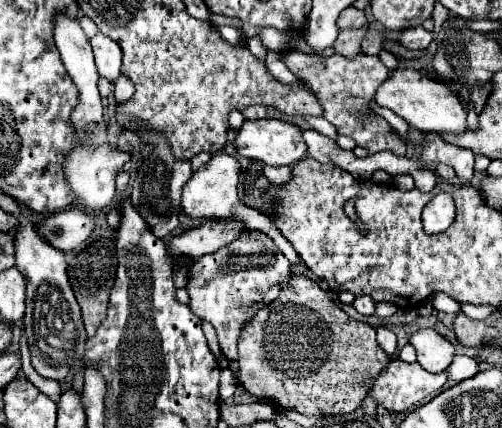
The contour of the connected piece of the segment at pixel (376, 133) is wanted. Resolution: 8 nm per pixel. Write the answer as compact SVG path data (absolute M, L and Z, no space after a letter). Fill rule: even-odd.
M285 51L281 55L289 71L297 79L303 79L307 85L311 85L311 89L315 89L325 111L323 117L329 123L333 123L341 135L353 137L359 147L365 147L369 151L369 155L379 151L405 155L405 143L399 137L395 137L389 131L391 127L387 125L387 121L375 115L369 107L369 103L375 97L375 89L389 75L389 69L379 61L379 57L359 53L355 59L345 59L338 54L333 54L331 57L319 57L319 55L305 55L299 51ZM359 113L367 113L367 117L359 117Z

